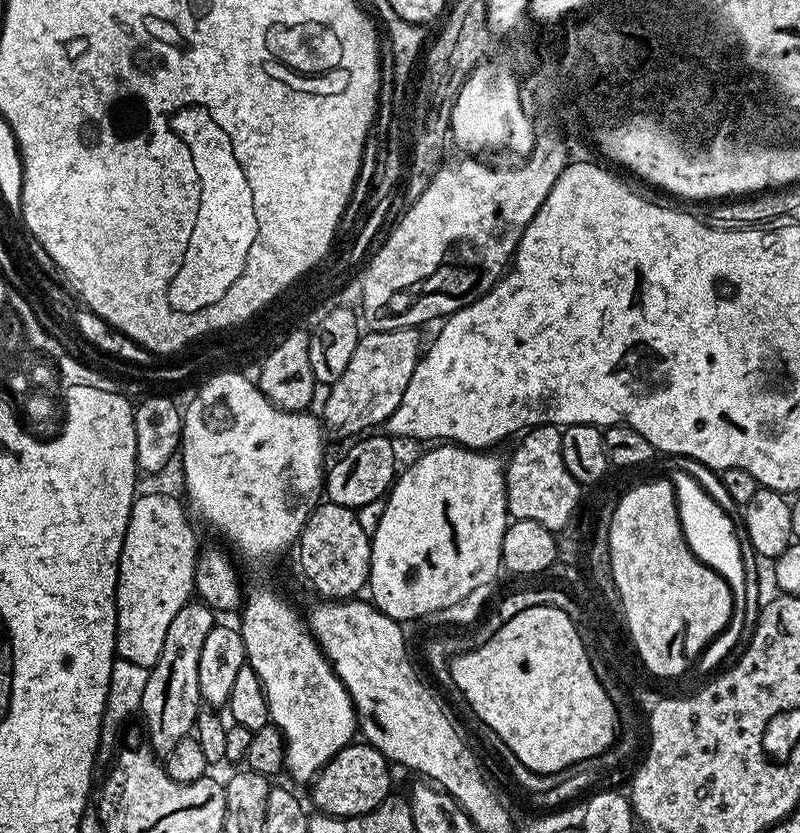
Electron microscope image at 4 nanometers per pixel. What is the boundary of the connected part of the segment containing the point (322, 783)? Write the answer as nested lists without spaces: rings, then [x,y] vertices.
[[[367,742],[347,744],[311,781],[312,804],[317,813],[328,816],[362,816],[373,811],[387,799],[392,788],[392,772],[389,760]]]

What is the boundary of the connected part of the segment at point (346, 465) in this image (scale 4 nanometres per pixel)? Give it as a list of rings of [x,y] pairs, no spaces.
[[[364,434],[353,439],[352,444],[336,461],[331,461],[326,472],[326,496],[331,503],[358,510],[370,502],[380,500],[392,487],[397,475],[396,448],[387,435]]]

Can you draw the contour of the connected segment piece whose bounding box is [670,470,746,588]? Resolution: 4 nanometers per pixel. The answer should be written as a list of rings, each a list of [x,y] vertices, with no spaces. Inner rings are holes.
[[[679,470],[673,472],[674,474],[671,473],[670,476],[672,489],[676,495],[680,525],[690,550],[706,567],[713,568],[724,579],[726,586],[736,588],[736,582],[740,586],[746,586],[746,561],[744,552],[740,549],[741,537],[738,535],[737,525],[736,528],[732,525],[726,509],[718,506],[718,502],[714,502],[714,498],[710,498],[710,494],[706,494],[706,490],[702,490],[702,486],[698,486],[698,482],[690,478],[690,474]]]

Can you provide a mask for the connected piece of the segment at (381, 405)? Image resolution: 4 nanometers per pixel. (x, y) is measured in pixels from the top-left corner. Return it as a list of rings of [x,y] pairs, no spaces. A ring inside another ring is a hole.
[[[414,328],[398,330],[365,331],[360,337],[354,354],[346,365],[342,378],[328,389],[322,411],[322,427],[329,437],[348,436],[356,438],[367,433],[375,424],[383,425],[398,410],[406,386],[410,386],[410,374],[414,374],[416,363],[422,355],[421,333]]]

